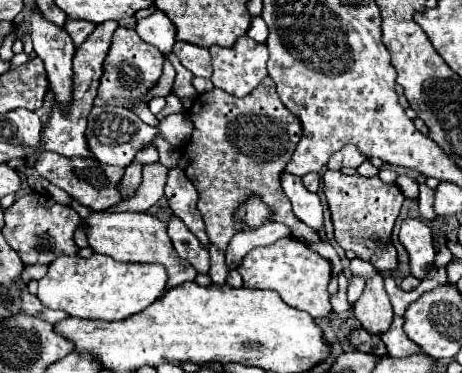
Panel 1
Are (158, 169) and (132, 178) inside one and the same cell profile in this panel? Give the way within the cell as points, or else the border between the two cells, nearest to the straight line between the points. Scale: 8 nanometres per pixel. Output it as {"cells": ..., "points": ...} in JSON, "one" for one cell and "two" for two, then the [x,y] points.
{"cells":"two","points":[[122,200],[126,201],[128,199],[131,199],[136,194],[138,187],[140,187],[140,183],[142,183],[143,166]]}

